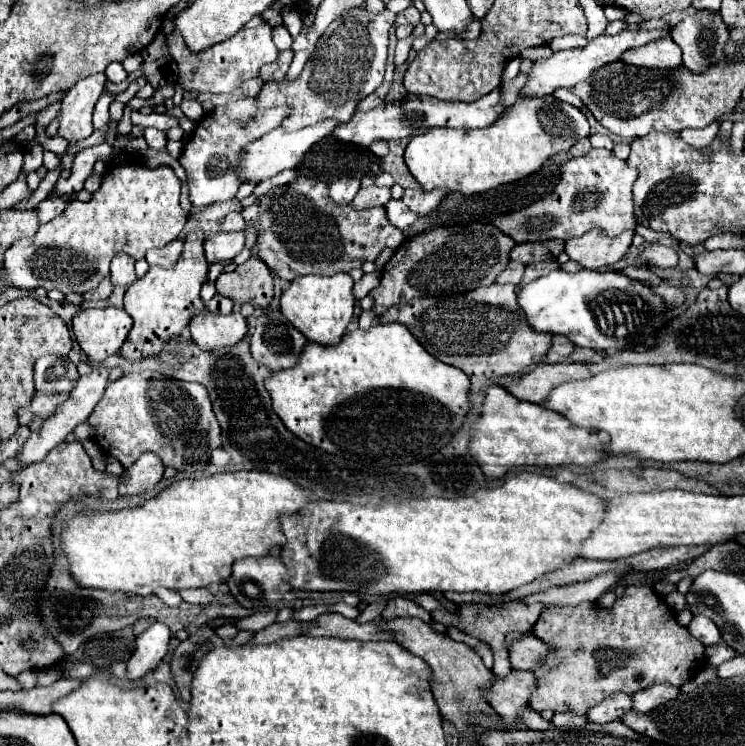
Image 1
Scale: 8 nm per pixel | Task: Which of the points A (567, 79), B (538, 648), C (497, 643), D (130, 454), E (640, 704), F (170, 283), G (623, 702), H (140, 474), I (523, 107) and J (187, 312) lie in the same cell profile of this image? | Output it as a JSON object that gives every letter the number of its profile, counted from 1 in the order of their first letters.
{"A":1,"B":2,"C":3,"D":4,"E":5,"F":6,"G":7,"H":8,"I":9,"J":6}

